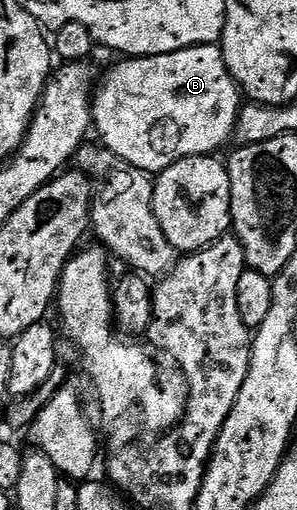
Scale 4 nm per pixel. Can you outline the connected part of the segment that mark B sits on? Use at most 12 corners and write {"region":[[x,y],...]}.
{"region":[[218,45],[127,58],[93,130],[158,175],[232,141],[241,91]]}

